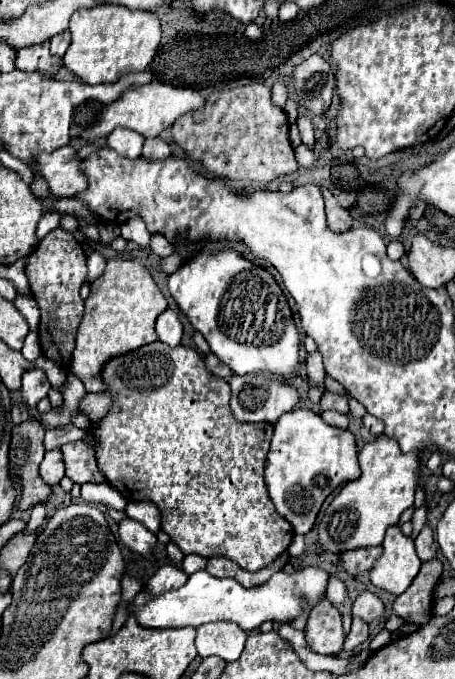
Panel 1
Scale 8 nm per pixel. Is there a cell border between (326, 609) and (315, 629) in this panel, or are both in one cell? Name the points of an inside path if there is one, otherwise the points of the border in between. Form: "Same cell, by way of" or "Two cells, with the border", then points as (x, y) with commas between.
Same cell, by way of (320, 618)

